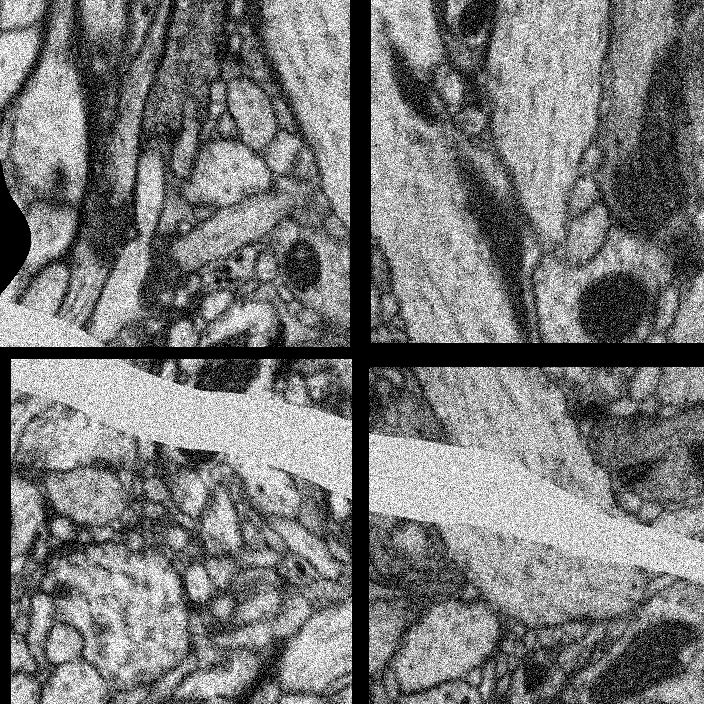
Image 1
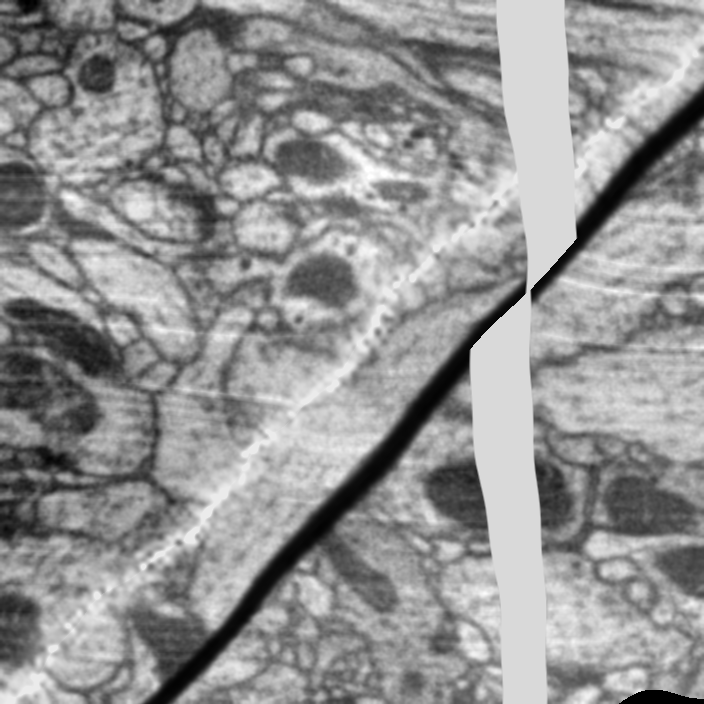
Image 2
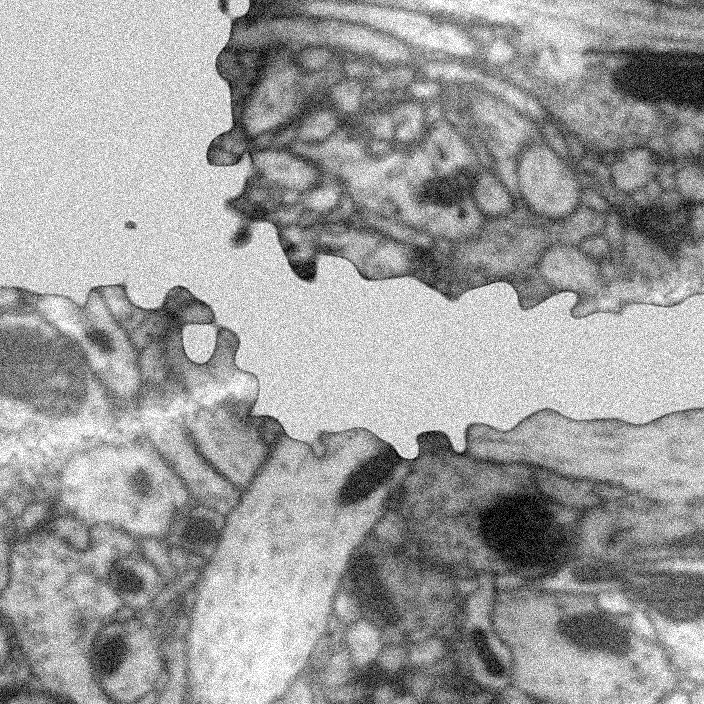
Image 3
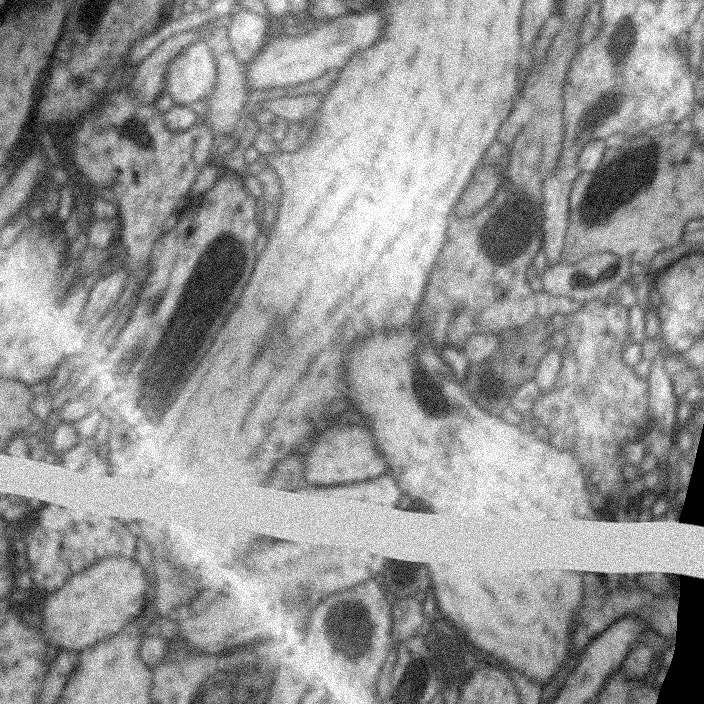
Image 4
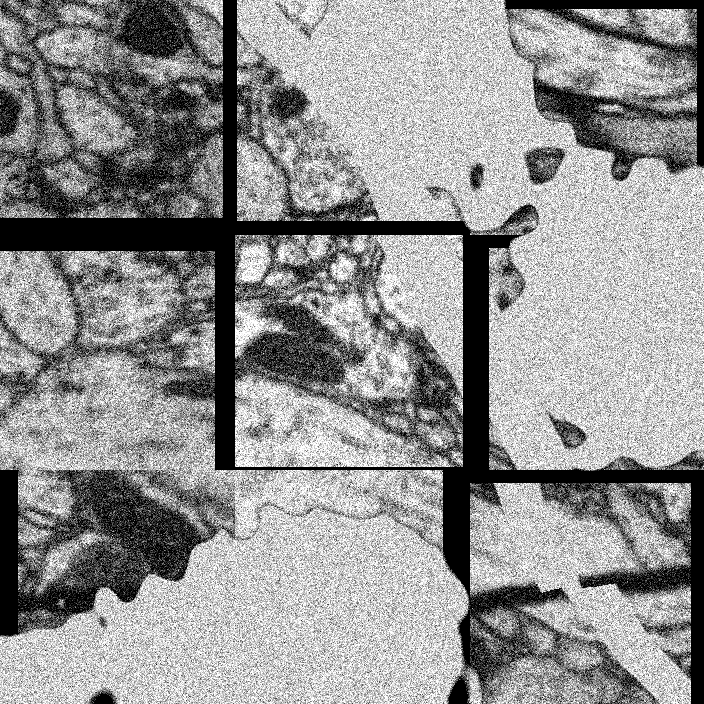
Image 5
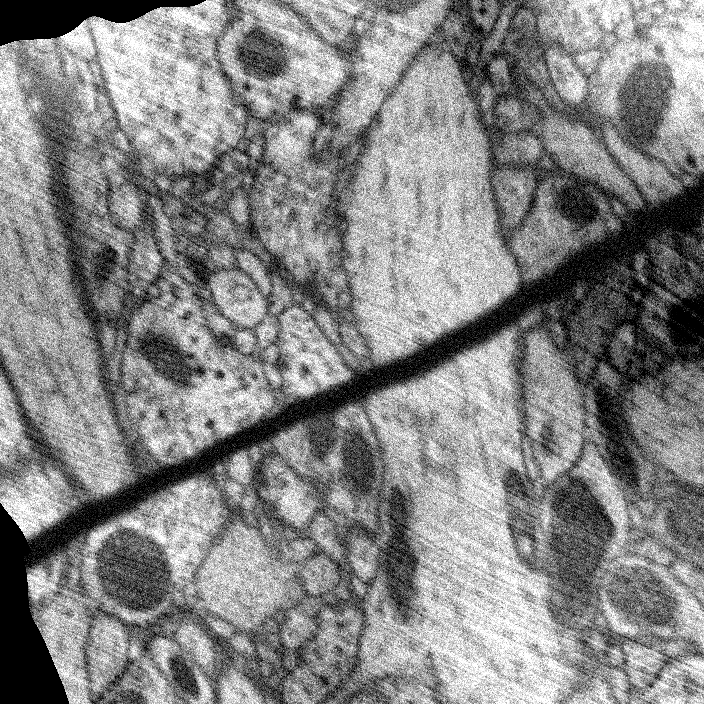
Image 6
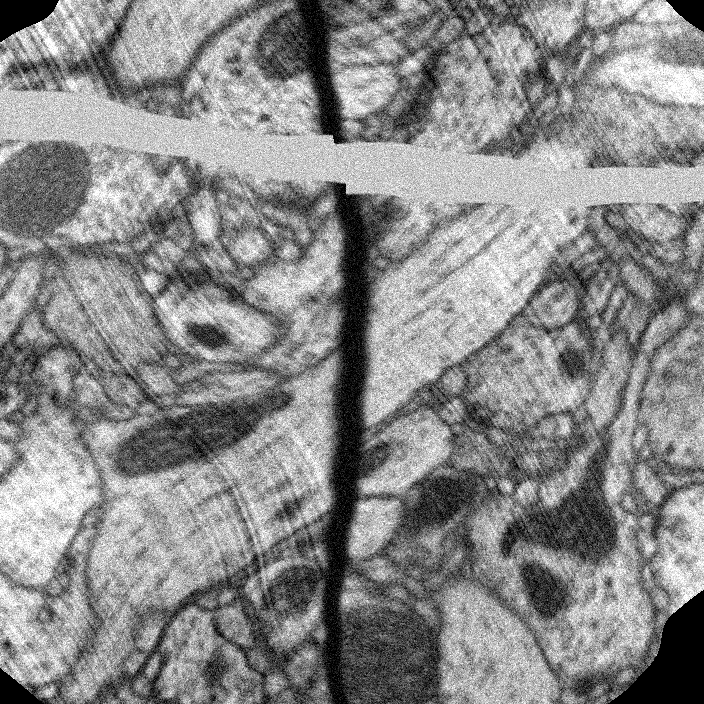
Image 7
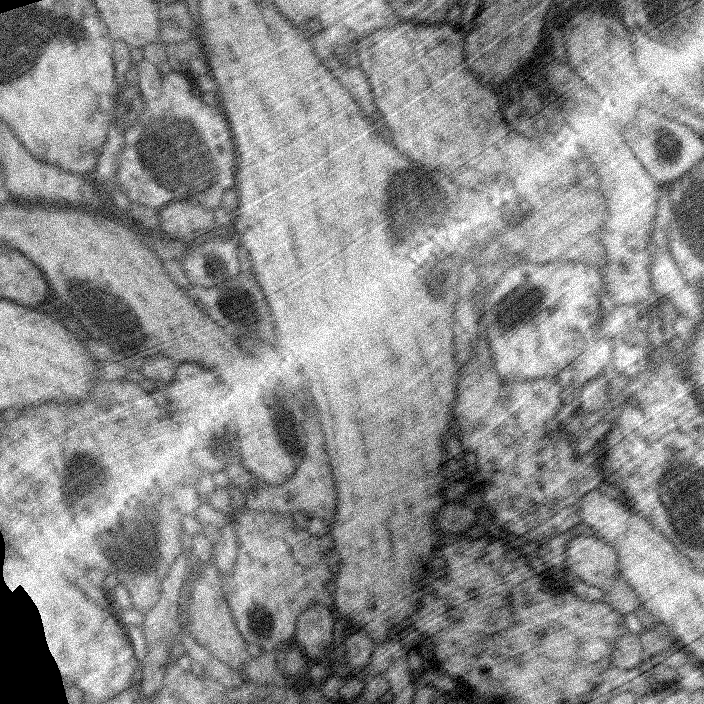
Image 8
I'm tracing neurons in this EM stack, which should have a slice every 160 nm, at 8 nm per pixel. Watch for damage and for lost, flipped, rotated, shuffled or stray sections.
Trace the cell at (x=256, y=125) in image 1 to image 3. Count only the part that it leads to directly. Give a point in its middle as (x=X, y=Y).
(x=636, y=168)

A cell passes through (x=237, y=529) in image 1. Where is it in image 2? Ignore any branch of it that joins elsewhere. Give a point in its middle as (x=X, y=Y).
(x=242, y=180)

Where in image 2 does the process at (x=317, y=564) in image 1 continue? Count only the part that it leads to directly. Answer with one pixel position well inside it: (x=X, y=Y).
(x=198, y=460)

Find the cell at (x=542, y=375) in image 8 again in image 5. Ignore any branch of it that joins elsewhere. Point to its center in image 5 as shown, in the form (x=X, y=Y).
(x=280, y=279)

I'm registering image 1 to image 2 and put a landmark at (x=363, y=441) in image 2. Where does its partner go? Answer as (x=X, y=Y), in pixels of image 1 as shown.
(x=504, y=435)

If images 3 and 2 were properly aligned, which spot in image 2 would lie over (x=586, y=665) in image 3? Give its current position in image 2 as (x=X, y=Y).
(x=601, y=636)

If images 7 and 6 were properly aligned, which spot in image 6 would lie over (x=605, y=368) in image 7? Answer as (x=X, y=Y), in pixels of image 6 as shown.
(x=604, y=177)

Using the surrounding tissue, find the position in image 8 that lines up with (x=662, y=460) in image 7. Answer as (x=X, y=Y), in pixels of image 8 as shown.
(x=161, y=662)

